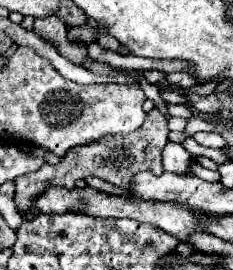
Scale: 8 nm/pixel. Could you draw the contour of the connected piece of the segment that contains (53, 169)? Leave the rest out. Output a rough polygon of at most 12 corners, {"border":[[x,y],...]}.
{"border":[[152,108],[130,132],[74,146],[58,164],[16,178],[16,206],[48,184],[96,176],[128,190],[162,174],[166,116]]}

